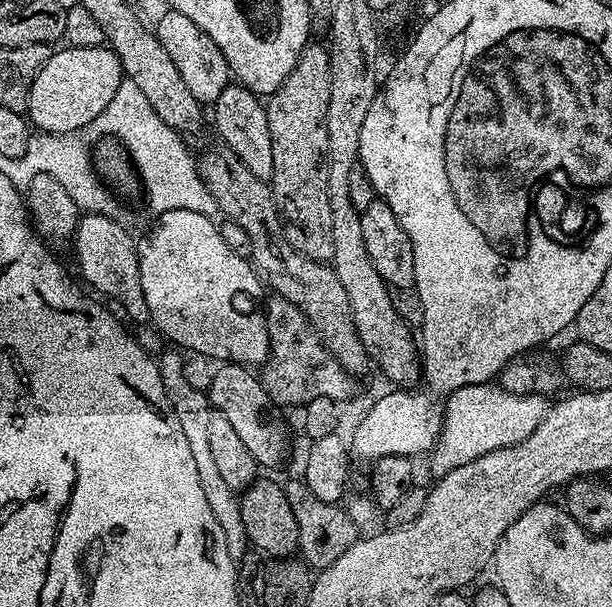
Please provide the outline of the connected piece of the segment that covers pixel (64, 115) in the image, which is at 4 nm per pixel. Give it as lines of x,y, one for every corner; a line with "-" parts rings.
64,47
50,55
29,91
27,119
38,133
77,134
88,124
90,127
105,113
123,79
121,63
112,48

